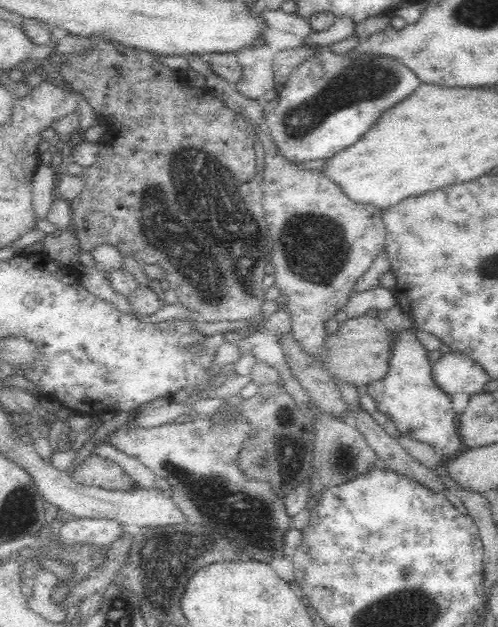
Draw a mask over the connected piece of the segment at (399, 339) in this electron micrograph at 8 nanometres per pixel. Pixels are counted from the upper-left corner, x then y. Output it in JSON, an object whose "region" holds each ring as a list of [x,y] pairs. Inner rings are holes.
{"region":[[[395,330],[389,370],[378,381],[367,385],[367,394],[375,402],[376,410],[389,417],[401,435],[432,446],[439,456],[455,457],[465,449],[458,433],[458,414],[453,411],[452,399],[433,381],[433,361],[415,333]]]}

